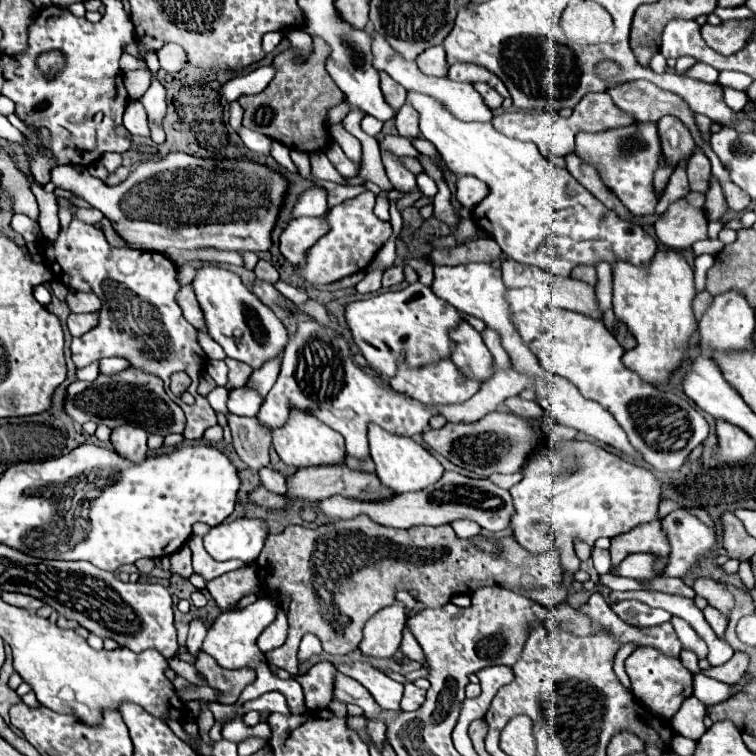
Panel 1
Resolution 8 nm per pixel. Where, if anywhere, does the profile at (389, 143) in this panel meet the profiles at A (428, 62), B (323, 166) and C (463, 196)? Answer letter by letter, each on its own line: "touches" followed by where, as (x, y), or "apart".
A: apart
B: apart
C: apart

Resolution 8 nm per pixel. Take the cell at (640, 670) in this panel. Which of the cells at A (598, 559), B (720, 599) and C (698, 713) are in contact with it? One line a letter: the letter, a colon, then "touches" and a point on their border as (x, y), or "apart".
A: apart
B: apart
C: touches (679, 707)

